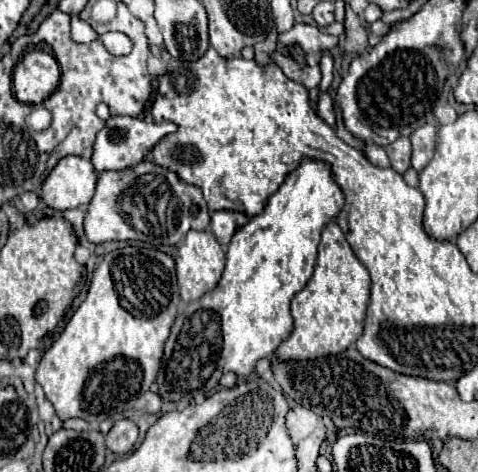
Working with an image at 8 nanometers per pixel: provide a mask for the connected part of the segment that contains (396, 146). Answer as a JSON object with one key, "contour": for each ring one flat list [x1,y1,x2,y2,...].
{"contour":[[401,137,395,139,393,143,389,143,389,147,385,147,389,159,391,159,391,167,397,173,405,173,411,167,411,143,409,137]]}

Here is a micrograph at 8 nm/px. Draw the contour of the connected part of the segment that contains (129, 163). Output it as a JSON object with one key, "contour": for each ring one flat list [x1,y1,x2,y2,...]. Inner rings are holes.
{"contour":[[111,117,107,121,107,125,95,137,91,163,93,163,97,173,133,167,145,159,145,155,149,153,149,147,157,145,157,141,163,135,173,133,173,131,177,131,175,123,153,123,149,119,143,119,143,117]]}

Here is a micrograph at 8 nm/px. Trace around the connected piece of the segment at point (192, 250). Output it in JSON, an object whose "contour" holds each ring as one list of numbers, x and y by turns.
{"contour":[[189,231,185,241,179,245,175,265,177,265,177,281,179,281,181,299,185,303,189,303,189,301,203,297,205,293,209,293,219,283,223,267,225,267,225,251,221,249,221,245,217,243,217,239,211,233]]}

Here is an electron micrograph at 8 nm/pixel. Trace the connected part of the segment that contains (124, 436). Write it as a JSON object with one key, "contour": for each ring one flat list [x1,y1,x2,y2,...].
{"contour":[[129,419,115,421,111,431,105,435,105,445,117,455,125,455,133,451,133,445,137,441,137,425]]}

